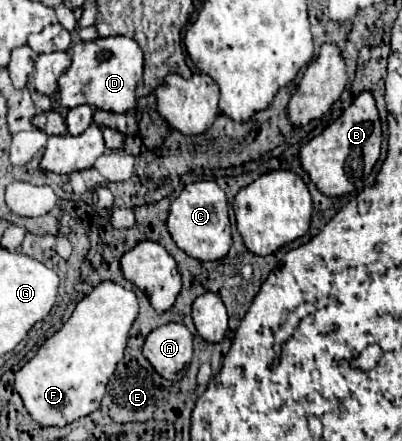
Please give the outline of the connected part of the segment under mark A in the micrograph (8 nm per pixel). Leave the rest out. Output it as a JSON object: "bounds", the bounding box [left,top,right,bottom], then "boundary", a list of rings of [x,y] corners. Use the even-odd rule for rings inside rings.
{"bounds":[144,323,192,381],"boundary":[[[166,323],[150,331],[144,357],[168,381],[180,381],[192,359],[192,335],[184,323]]]}

